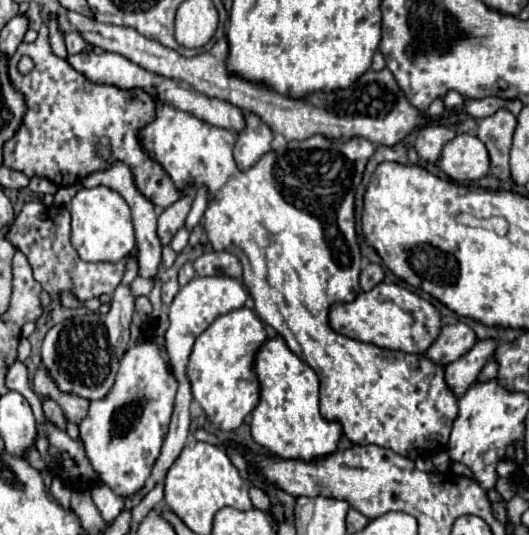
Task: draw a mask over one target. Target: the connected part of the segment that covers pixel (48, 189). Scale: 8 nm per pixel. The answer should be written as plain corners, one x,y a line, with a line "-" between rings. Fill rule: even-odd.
33,177
31,183
29,183
29,189
33,191
33,193
43,193
43,195
53,193
53,195
55,195
57,185
55,185
55,183
49,183
49,179
37,179
37,177

